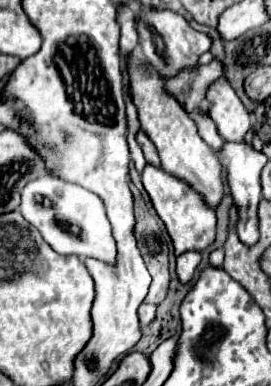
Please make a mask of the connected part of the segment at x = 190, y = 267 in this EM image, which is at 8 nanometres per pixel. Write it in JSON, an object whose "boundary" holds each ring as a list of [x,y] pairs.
{"boundary":[[[188,251],[186,255],[180,255],[176,259],[176,277],[180,283],[190,283],[194,277],[194,271],[200,263],[200,255],[194,251]]]}

